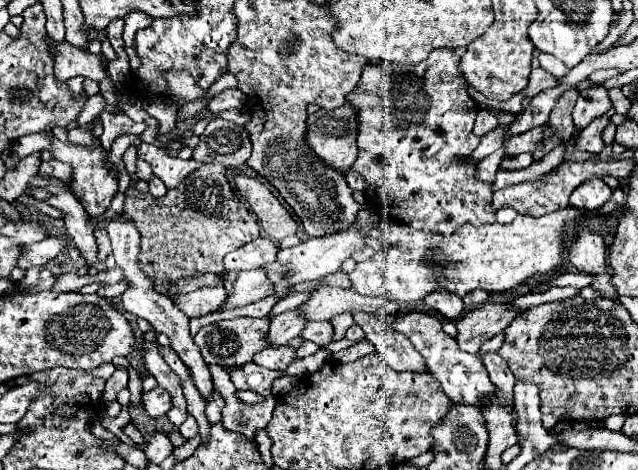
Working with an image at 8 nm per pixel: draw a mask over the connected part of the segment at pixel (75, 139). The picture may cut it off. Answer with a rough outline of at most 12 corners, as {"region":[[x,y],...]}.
{"region":[[94,122],[84,128],[68,130],[72,144],[102,146],[96,136],[92,136]]}

